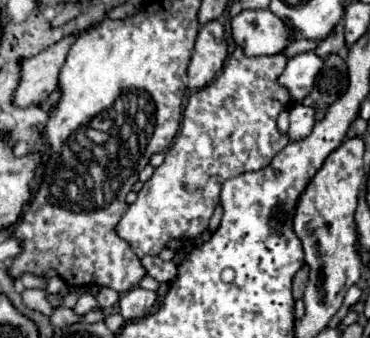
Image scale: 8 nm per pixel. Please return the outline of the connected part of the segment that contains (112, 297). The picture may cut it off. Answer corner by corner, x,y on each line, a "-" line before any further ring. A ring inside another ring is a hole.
102,288
102,290
100,290
100,294
96,296
98,306
100,306
102,310
106,310
106,308
114,306
114,304
118,302
118,298
120,298
120,294
118,294
116,290
112,290
112,288

